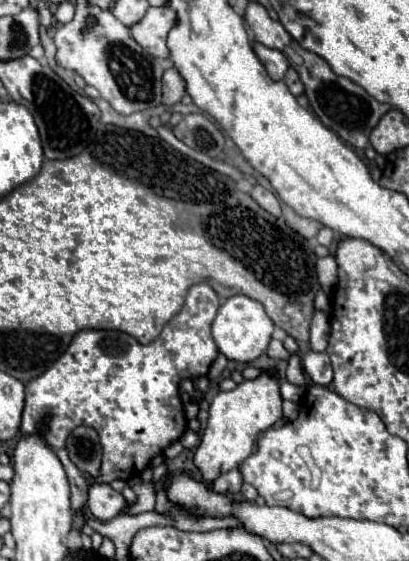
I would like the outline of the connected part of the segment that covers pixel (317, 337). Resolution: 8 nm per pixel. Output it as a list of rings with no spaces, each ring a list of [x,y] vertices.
[[[317,311],[311,323],[311,349],[313,351],[325,351],[329,341],[329,317],[323,311]]]

